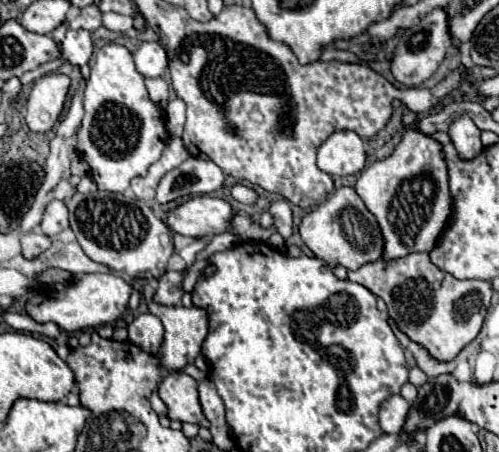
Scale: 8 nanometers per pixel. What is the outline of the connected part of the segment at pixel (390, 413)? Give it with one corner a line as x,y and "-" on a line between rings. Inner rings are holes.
399,394
389,396
379,410
379,426
385,434
399,434
403,424
405,424
405,416
409,412
409,402
403,400

